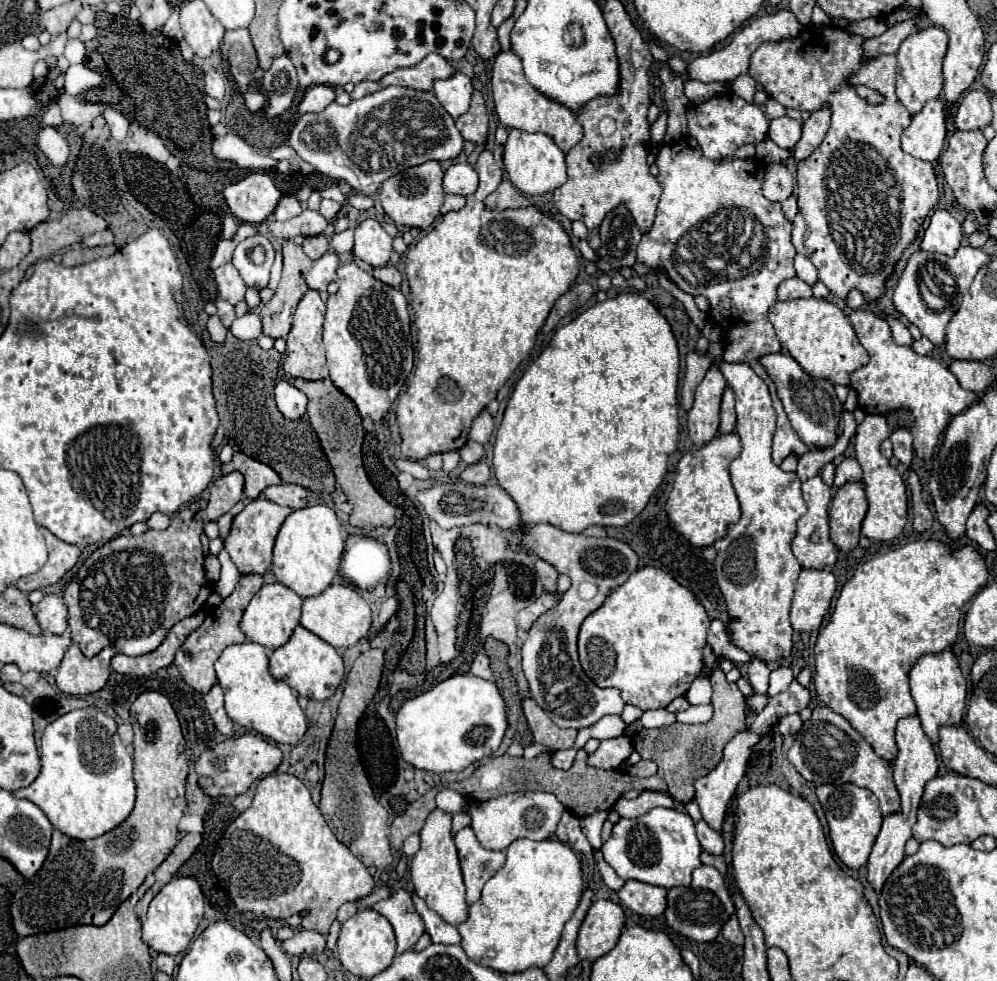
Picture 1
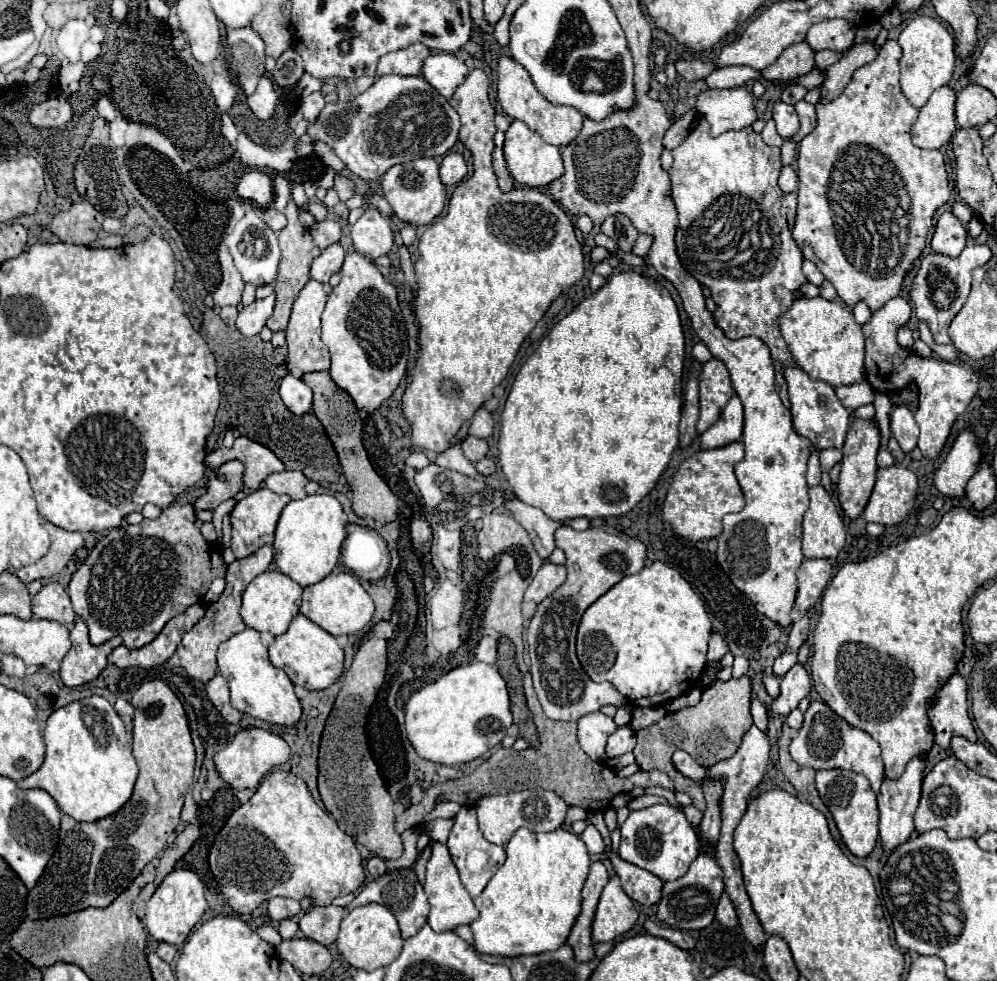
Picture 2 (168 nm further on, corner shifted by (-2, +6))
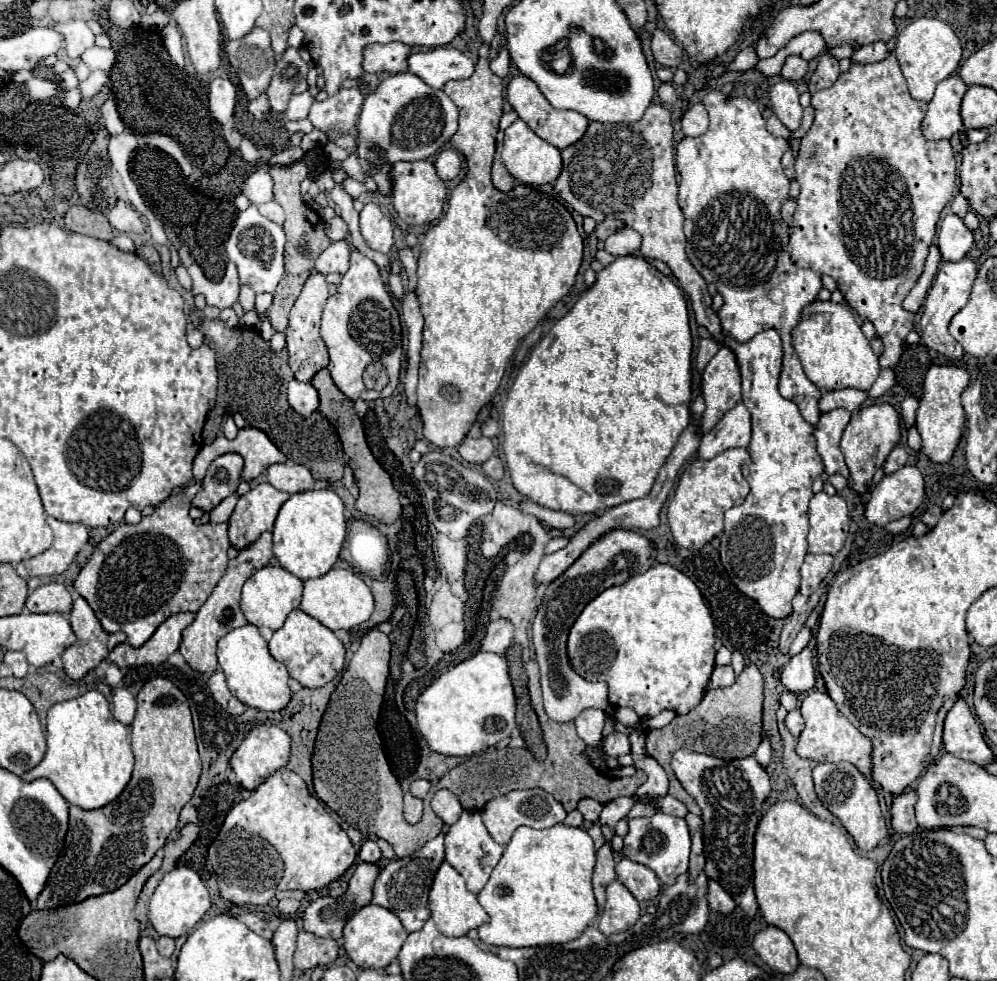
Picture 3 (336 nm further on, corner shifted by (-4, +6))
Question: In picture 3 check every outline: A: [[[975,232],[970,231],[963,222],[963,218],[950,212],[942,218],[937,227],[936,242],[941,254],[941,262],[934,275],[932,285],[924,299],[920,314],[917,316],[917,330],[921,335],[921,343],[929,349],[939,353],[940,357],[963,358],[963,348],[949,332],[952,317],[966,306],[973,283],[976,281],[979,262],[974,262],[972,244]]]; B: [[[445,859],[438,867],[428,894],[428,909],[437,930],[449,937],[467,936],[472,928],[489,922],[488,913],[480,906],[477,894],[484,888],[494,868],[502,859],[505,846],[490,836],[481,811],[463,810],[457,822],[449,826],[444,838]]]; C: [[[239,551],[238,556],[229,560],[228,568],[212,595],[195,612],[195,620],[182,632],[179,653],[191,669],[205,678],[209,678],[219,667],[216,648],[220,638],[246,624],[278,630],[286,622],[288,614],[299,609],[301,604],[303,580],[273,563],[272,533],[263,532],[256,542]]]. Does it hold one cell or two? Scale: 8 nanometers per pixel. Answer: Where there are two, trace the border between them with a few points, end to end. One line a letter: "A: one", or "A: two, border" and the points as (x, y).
A: two, border (971, 254), (964, 255), (956, 261), (941, 261)
B: two, border (444, 859), (463, 877), (466, 887), (476, 895)
C: two, border (273, 563), (260, 567), (243, 584), (240, 590), (239, 606), (249, 623)

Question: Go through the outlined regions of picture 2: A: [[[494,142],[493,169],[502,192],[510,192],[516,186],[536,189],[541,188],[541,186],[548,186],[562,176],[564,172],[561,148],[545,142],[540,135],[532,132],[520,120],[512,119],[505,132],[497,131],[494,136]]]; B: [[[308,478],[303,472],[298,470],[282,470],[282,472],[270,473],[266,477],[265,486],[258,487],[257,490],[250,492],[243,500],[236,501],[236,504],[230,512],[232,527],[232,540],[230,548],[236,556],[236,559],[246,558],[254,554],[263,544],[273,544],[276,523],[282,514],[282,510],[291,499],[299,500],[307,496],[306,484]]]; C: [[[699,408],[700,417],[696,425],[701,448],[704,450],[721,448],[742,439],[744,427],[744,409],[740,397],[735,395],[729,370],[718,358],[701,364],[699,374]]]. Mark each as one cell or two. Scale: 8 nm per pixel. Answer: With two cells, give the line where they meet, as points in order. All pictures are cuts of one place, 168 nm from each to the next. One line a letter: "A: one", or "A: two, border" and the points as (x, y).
A: two, border (505, 132), (502, 143), (503, 157), (509, 174), (516, 185)
B: two, border (264, 486), (275, 493), (287, 494), (291, 498)
C: two, border (734, 395), (725, 403), (715, 421), (699, 434)

